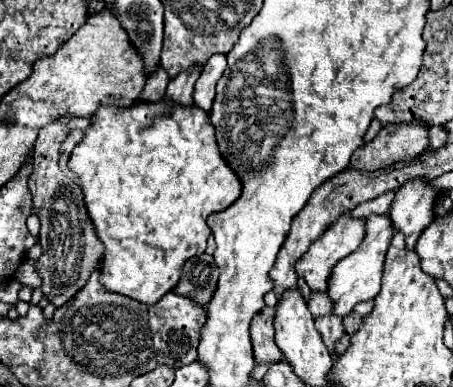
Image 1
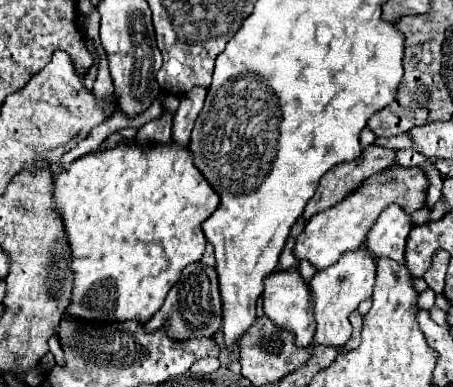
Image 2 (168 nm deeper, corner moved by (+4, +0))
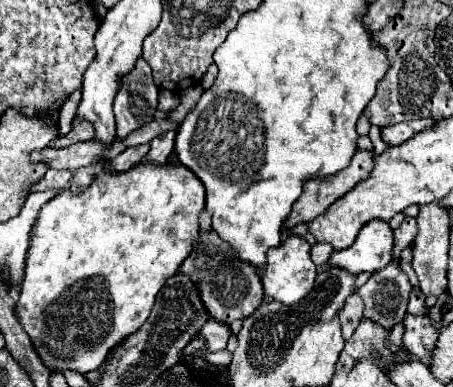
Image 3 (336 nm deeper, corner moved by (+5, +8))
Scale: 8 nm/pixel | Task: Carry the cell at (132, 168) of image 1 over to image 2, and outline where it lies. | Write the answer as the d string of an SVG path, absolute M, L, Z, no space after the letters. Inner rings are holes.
M121 142L115 144L111 148L105 150L95 150L89 152L81 158L77 158L75 162L71 162L71 166L67 170L61 170L57 174L55 180L55 208L59 208L61 218L65 222L67 228L67 238L71 244L71 270L75 272L75 288L73 288L73 300L71 306L67 308L67 314L75 316L75 318L83 318L83 320L129 320L135 318L139 322L147 322L163 304L167 292L171 290L171 286L179 280L181 270L191 264L201 260L203 250L205 250L205 236L201 230L201 222L207 220L219 206L219 194L213 190L213 186L207 182L207 178L201 174L201 170L195 166L195 156L191 154L189 146L181 146L177 142L169 142L169 144L153 144L153 142Z

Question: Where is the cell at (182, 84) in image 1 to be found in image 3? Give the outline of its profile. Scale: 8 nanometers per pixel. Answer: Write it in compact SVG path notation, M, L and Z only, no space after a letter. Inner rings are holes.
M140 144L136 148L126 148L114 160L110 160L110 166L108 168L112 172L128 172L130 168L134 168L142 160L142 156L148 152L148 148L150 148L148 144Z

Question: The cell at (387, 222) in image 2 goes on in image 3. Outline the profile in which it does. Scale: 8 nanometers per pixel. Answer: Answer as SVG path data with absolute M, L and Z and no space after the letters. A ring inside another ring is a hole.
M370 222L366 224L354 244L344 250L334 250L328 258L328 268L340 268L350 274L360 272L378 272L386 264L390 264L390 248L392 248L394 232L388 222Z

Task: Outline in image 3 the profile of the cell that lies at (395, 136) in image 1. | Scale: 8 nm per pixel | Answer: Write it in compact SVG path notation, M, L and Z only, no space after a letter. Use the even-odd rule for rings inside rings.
M356 150L352 156L352 162L342 172L336 172L334 176L326 178L312 178L306 180L302 196L292 204L292 212L284 220L284 228L292 228L300 222L310 222L326 208L336 202L340 196L344 196L348 190L352 190L360 180L370 174L370 168L374 164L372 152Z

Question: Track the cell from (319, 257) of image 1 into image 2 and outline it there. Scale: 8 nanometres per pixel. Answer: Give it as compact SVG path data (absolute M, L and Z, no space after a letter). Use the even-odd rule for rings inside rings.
M397 166L397 168L389 168L389 170L383 170L383 172L367 178L355 192L347 194L347 198L343 198L339 204L319 212L307 220L305 230L299 234L295 250L293 250L295 258L299 262L307 260L317 270L323 270L323 268L335 264L343 252L355 250L365 242L371 226L377 222L379 214L389 204L397 202L409 214L419 210L425 202L427 186L429 186L427 178L419 168Z

